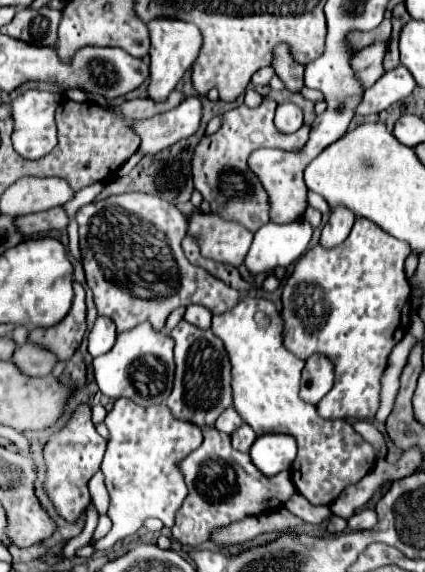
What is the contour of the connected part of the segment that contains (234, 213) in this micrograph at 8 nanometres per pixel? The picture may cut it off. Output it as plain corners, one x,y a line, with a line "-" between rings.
264,97
264,101
254,109
240,105
224,113
222,127
214,135
206,135
200,145
194,147
194,187
202,193
204,201
210,203
210,211
226,221
240,223
252,233
270,221
270,199
258,177
248,167
248,157
260,147
300,151
306,145
310,133
310,127
306,125
302,125
292,135
280,133
274,127
274,105
274,99

